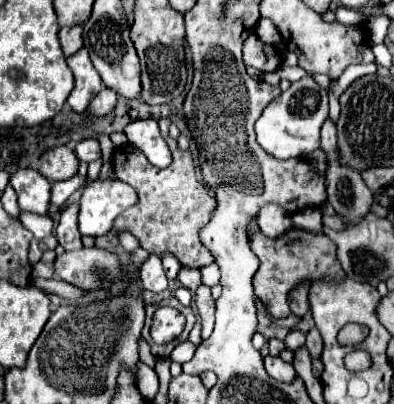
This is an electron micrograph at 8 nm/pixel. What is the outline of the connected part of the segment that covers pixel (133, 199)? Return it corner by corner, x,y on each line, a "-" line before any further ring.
119,179
91,181
79,201
79,231
81,235
105,235
121,211
137,203
137,193
131,185

